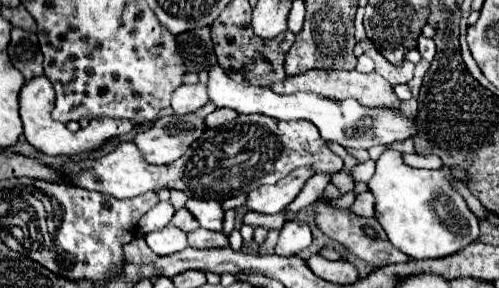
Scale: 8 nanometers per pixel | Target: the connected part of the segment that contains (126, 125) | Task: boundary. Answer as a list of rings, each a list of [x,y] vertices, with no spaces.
[[[37,76],[37,78],[23,84],[23,88],[19,92],[19,114],[21,114],[23,126],[25,126],[25,138],[33,148],[37,148],[45,154],[55,154],[55,156],[67,154],[69,156],[69,154],[81,154],[81,152],[97,150],[105,142],[105,138],[127,134],[133,128],[133,124],[129,120],[93,118],[83,132],[69,132],[63,122],[57,122],[51,118],[53,104],[55,104],[55,90],[53,90],[53,84],[49,84],[47,76]]]

